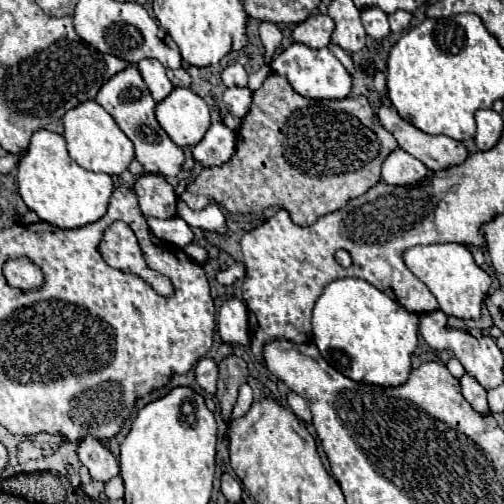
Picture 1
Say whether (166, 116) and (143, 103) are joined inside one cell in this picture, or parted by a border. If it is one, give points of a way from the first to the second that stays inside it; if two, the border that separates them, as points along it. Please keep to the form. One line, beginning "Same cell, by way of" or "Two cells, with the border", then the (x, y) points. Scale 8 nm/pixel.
Two cells, with the border (156, 103), (155, 116), (159, 126), (163, 128), (177, 146), (184, 149)

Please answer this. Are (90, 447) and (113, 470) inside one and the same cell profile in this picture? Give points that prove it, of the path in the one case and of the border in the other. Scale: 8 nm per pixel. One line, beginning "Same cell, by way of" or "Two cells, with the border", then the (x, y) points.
Same cell, by way of (107, 454)

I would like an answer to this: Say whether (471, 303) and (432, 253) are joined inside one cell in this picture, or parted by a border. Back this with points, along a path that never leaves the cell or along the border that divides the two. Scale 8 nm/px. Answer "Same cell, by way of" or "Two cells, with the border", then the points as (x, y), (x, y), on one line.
Same cell, by way of (478, 296)

